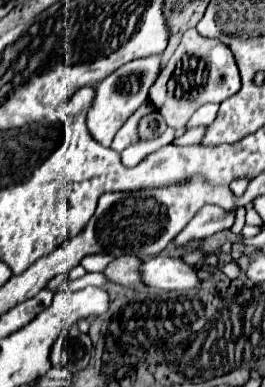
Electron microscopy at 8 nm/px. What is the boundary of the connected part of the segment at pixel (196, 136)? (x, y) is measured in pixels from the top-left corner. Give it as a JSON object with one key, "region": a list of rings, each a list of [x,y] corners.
{"region":[[[192,128],[192,130],[184,132],[184,136],[180,136],[180,138],[174,138],[174,140],[172,140],[172,144],[176,144],[176,146],[198,144],[198,142],[202,140],[202,136],[204,136],[204,130],[206,130],[206,128]]]}

